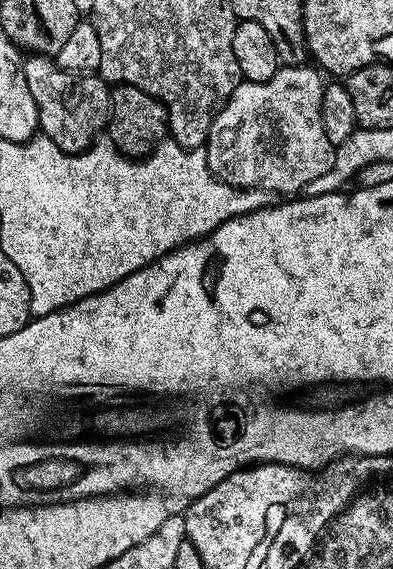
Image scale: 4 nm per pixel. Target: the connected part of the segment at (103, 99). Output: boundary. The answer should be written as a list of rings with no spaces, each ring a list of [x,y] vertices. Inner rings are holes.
[[[31,54],[24,59],[23,73],[25,74],[25,82],[29,82],[29,92],[33,94],[33,102],[37,102],[37,110],[39,111],[39,132],[49,137],[54,144],[62,150],[62,152],[83,152],[86,148],[96,143],[98,132],[102,133],[107,127],[107,118],[111,115],[111,88],[106,80],[98,74],[80,74],[78,72],[68,72],[65,68],[60,68],[58,63],[50,56],[40,56]]]

